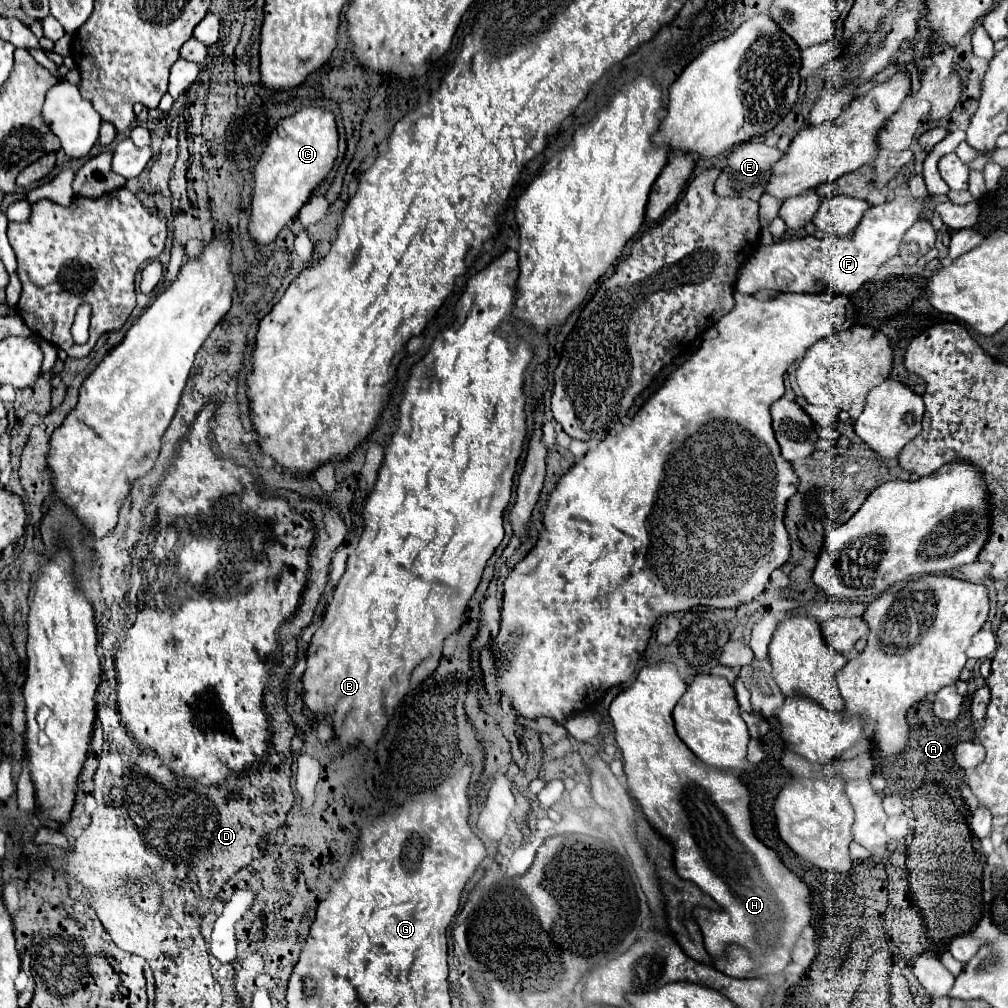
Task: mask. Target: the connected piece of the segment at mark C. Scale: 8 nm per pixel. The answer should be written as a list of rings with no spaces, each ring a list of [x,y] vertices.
[[[307,106],[281,120],[271,132],[267,146],[255,164],[249,236],[255,244],[265,246],[277,238],[289,220],[311,198],[313,190],[327,178],[337,158],[337,126],[329,110]]]

